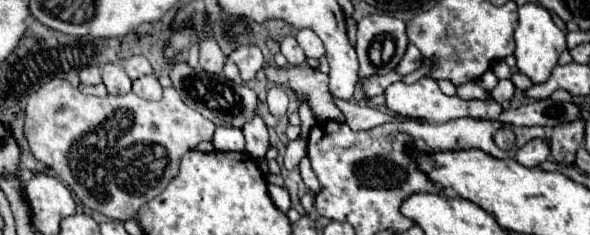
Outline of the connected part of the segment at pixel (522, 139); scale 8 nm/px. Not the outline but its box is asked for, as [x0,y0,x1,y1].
[511,126,547,148]

